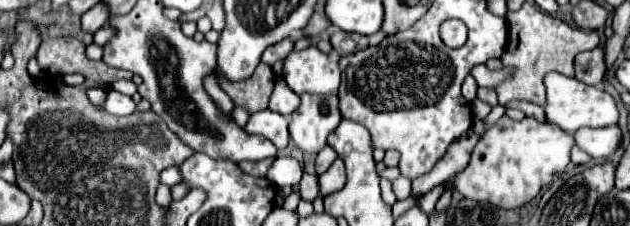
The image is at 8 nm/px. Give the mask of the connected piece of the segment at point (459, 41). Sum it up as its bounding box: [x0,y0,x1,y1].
[440,19,468,48]

